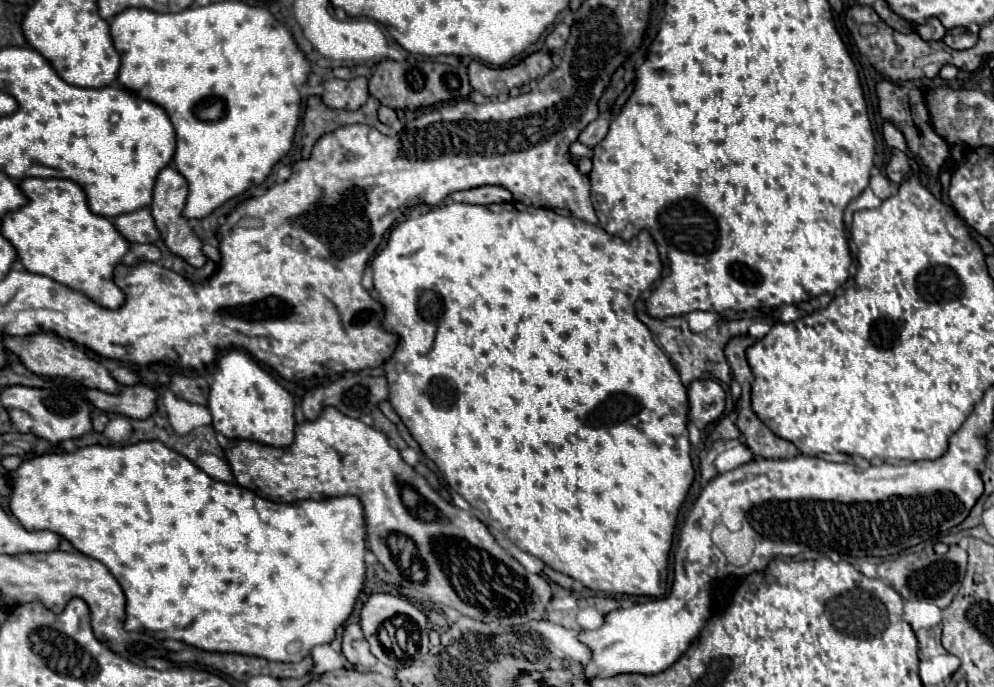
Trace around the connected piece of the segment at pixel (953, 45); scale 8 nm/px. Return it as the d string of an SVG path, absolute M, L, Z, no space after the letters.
M962 33L962 35L946 35L942 41L950 47L950 49L958 49L958 51L964 51L964 49L970 49L974 43L976 43L978 35L974 33Z

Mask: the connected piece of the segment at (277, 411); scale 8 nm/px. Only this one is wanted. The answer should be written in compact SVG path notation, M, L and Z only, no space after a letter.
M232 349L218 359L208 409L212 413L212 427L228 439L250 439L272 447L288 447L294 441L292 395L242 349Z

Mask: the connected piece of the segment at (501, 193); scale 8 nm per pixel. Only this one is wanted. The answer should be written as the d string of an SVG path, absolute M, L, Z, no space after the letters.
M484 185L484 187L452 193L450 197L458 203L472 203L472 205L490 205L490 203L508 203L508 201L512 201L510 191L506 191L504 187L496 187L496 185Z

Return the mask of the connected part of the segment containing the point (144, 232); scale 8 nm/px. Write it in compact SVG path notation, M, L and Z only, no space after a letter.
M148 207L118 215L114 225L130 243L156 243L160 239L160 231Z

